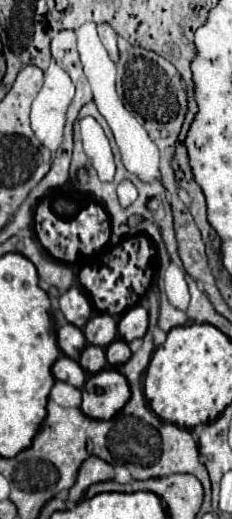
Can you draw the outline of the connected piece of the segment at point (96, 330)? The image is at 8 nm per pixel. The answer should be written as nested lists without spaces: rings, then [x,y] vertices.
[[[98,313],[94,315],[86,325],[84,325],[84,335],[88,339],[88,343],[92,345],[110,345],[116,339],[118,333],[118,321],[114,315],[108,313]]]

